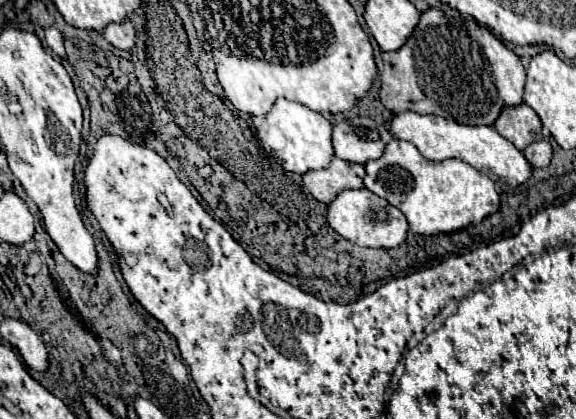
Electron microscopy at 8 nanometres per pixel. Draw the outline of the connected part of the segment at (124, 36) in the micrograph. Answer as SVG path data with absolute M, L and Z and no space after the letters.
M131 21L125 23L109 23L103 29L103 37L117 49L131 51L135 47L135 27Z

